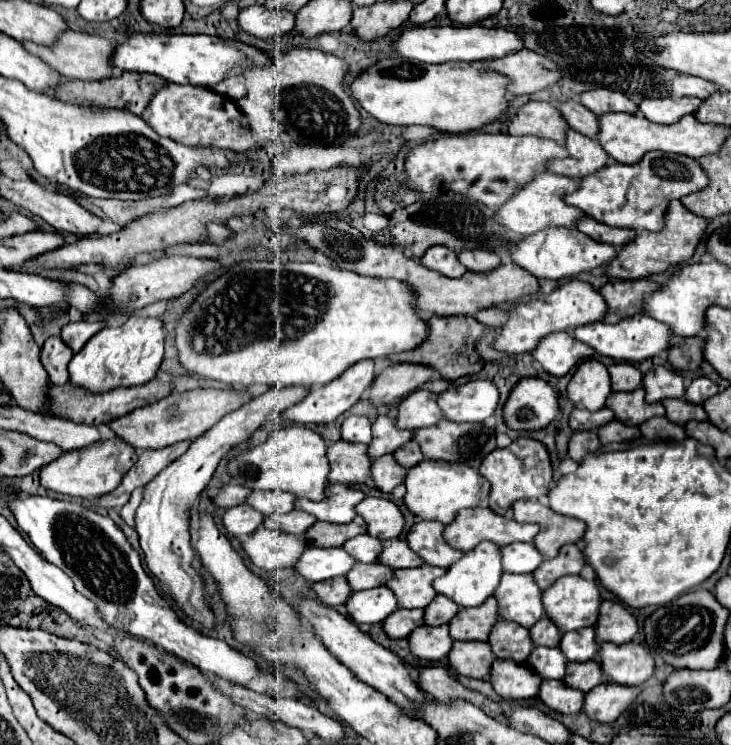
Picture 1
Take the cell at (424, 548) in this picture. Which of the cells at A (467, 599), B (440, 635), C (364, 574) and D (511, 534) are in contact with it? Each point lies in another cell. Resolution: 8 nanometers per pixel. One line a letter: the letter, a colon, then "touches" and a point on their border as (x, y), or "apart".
A: touches (454, 561)
B: apart
C: apart
D: touches (448, 542)

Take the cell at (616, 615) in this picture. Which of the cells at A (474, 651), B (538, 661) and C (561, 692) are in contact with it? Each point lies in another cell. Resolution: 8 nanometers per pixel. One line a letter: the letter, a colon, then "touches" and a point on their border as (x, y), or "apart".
A: apart
B: apart
C: apart

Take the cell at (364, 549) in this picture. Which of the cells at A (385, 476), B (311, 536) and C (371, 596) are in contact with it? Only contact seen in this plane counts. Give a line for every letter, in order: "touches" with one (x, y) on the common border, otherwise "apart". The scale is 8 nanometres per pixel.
A: apart
B: touches (353, 537)
C: apart

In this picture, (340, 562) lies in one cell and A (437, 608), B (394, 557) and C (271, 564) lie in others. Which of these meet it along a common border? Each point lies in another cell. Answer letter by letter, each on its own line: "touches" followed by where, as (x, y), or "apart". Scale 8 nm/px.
A: apart
B: apart
C: touches (298, 557)

